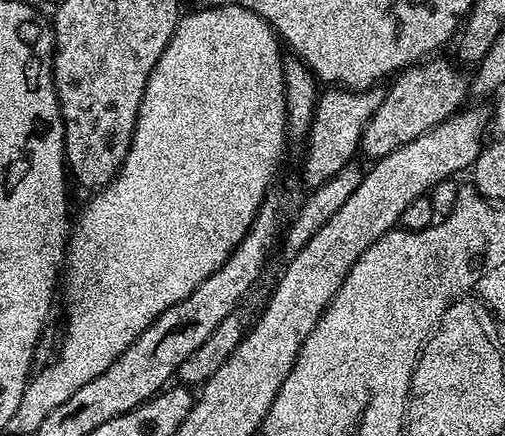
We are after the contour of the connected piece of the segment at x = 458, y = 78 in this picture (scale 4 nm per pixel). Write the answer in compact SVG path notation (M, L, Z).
M431 57L415 63L389 84L390 92L387 90L383 94L376 113L372 113L362 134L360 151L363 156L367 155L367 160L382 159L400 149L400 145L408 145L408 141L414 141L428 129L440 125L465 104L462 102L468 99L467 76L462 76L453 62L450 64L448 60L438 58L442 57Z

